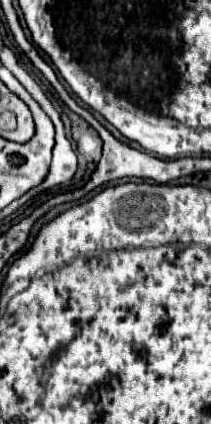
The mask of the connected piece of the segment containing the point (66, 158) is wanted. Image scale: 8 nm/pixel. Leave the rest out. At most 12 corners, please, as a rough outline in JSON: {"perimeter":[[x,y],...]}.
{"perimeter":[[55,110],[55,148],[49,176],[31,188],[21,200],[55,188],[73,178],[77,156],[65,136],[63,122]]}

